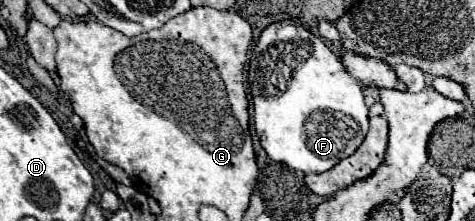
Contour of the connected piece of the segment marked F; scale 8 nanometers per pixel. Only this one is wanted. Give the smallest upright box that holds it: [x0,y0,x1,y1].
[249,21,369,173]

